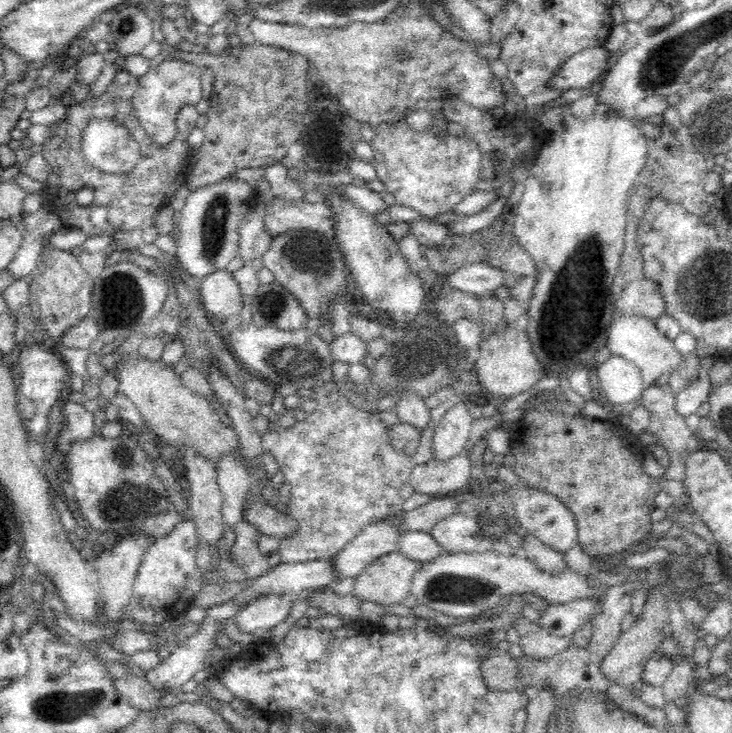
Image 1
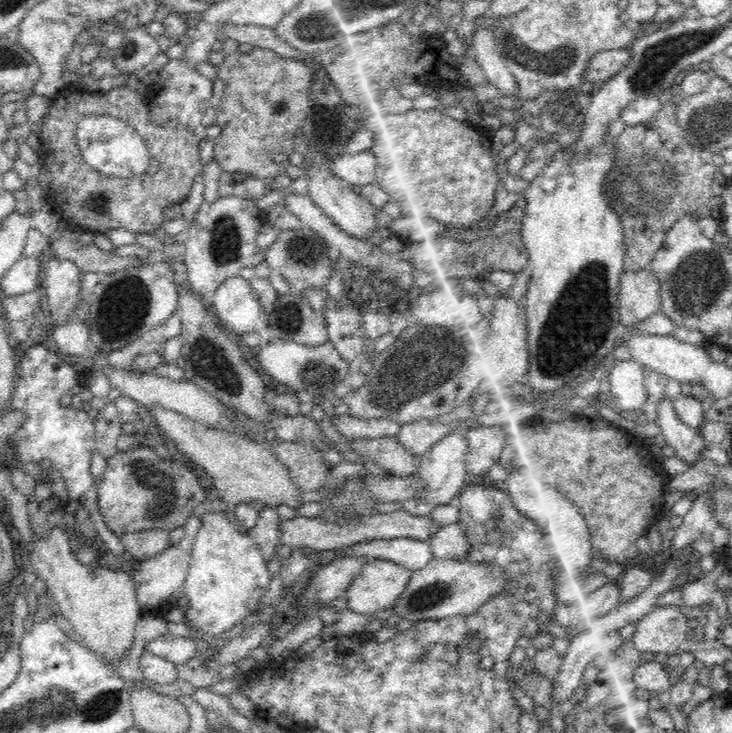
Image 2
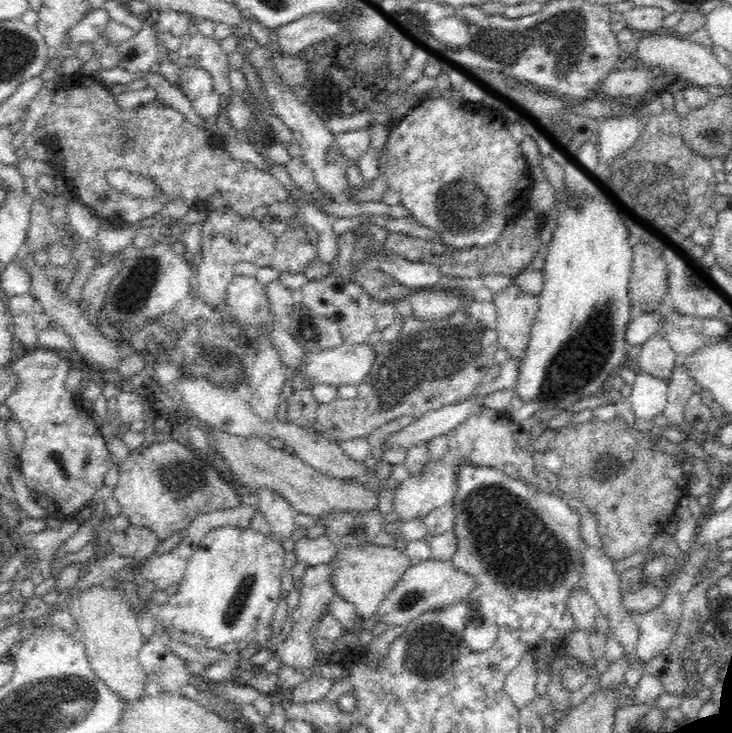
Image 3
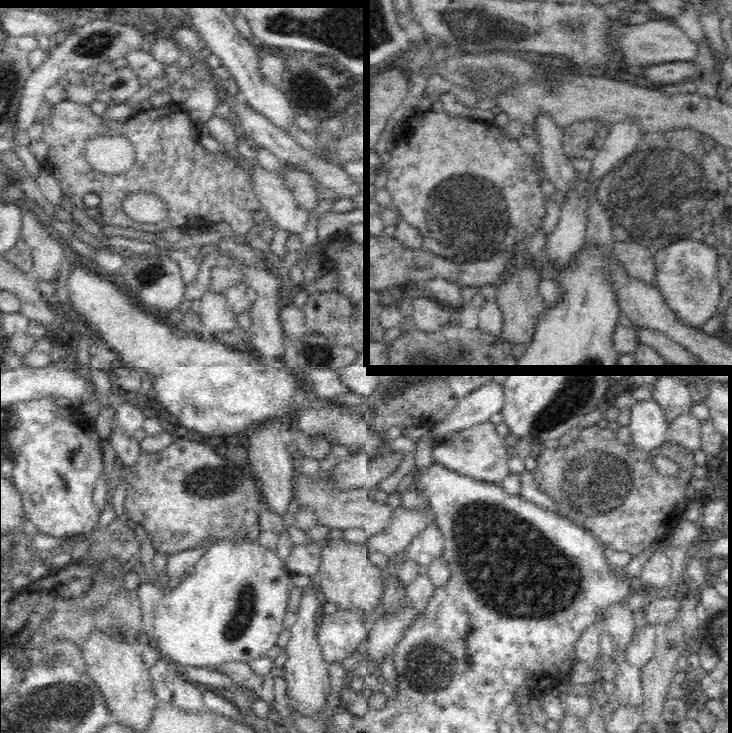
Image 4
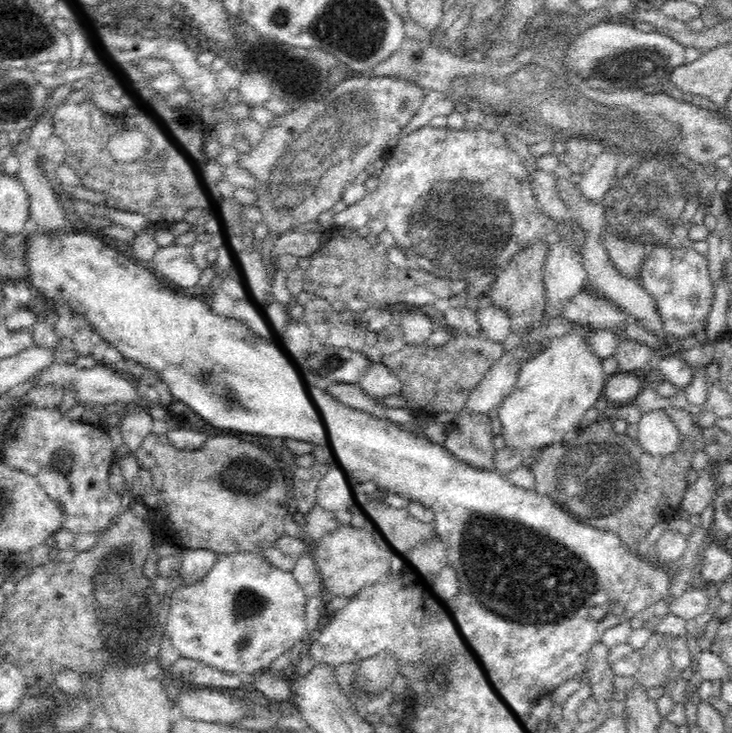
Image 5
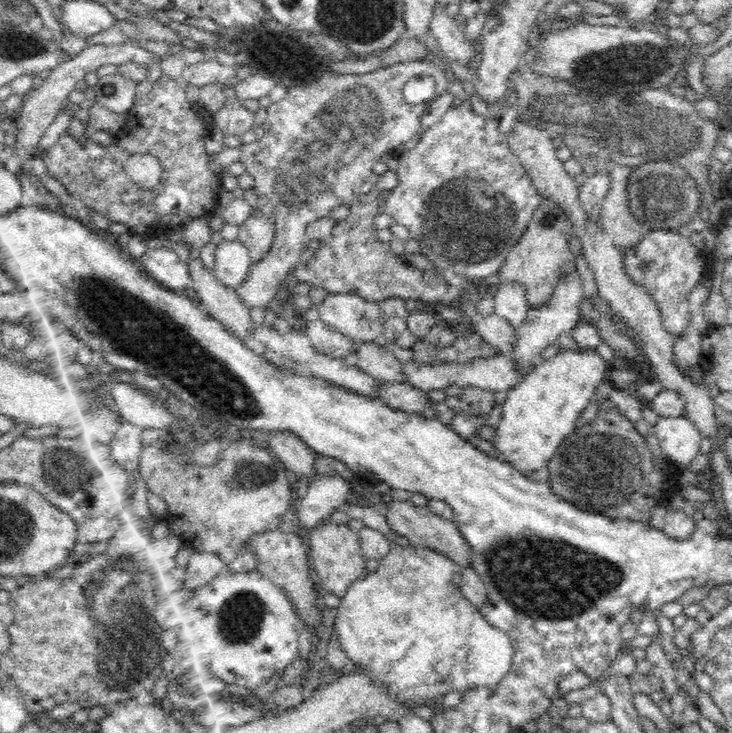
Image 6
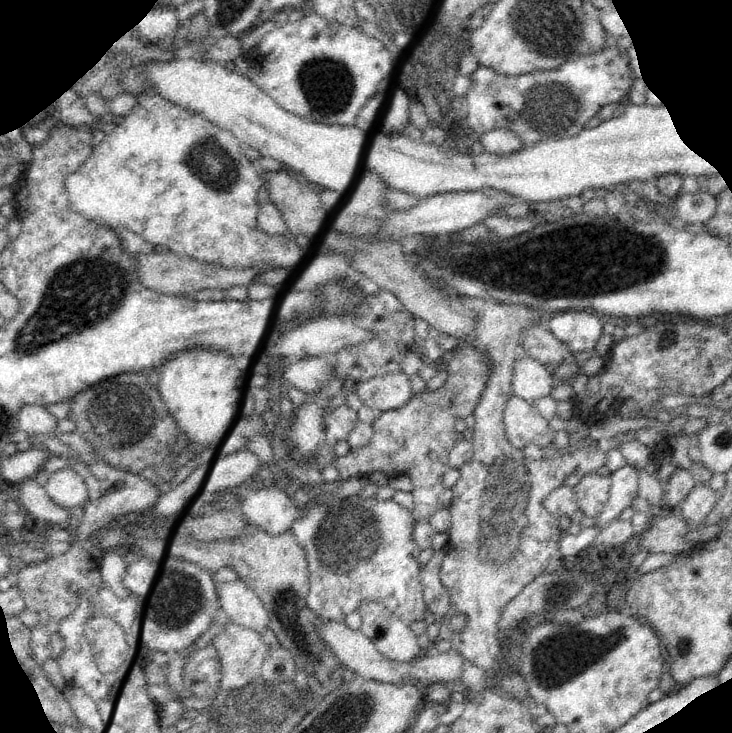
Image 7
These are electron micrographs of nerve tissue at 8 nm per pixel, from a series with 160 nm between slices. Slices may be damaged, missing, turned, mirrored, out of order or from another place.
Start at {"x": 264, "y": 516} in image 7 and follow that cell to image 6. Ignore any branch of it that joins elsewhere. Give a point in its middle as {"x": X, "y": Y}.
{"x": 510, "y": 303}

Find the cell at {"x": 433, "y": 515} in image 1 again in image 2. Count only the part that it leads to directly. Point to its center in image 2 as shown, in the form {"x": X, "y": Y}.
{"x": 303, "y": 531}

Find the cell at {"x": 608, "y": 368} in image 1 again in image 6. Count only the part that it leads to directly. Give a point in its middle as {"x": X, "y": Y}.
{"x": 680, "y": 441}

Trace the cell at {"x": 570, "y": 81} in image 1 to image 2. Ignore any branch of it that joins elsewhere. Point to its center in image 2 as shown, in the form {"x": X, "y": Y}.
{"x": 600, "y": 68}

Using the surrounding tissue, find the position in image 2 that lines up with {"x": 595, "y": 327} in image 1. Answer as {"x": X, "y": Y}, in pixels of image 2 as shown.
{"x": 593, "y": 323}

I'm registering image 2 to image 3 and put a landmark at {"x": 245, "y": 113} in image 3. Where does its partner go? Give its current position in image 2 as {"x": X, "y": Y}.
{"x": 242, "y": 123}

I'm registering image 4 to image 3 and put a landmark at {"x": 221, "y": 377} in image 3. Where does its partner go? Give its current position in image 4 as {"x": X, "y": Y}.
{"x": 218, "y": 380}

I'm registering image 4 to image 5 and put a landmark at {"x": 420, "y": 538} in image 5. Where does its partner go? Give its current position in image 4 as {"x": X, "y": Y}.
{"x": 424, "y": 541}

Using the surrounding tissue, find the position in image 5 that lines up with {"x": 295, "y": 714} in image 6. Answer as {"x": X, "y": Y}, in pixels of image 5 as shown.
{"x": 303, "y": 715}

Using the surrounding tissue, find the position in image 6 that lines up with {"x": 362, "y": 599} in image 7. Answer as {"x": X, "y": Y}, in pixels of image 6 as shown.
{"x": 493, "y": 163}

